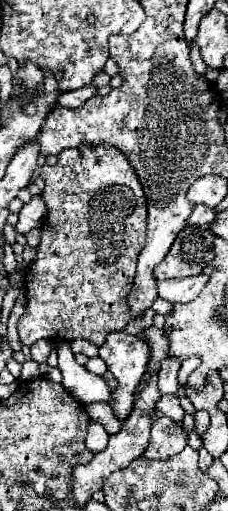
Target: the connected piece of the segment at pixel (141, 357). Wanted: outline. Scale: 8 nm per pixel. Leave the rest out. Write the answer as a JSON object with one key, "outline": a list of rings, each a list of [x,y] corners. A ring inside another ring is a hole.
{"outline":[[[114,331],[108,335],[106,343],[100,347],[100,357],[104,359],[104,363],[108,365],[108,371],[116,377],[118,387],[112,391],[112,399],[110,399],[110,407],[112,411],[118,415],[120,421],[126,421],[126,417],[132,411],[134,405],[134,391],[142,381],[142,375],[148,369],[148,359],[150,359],[150,349],[146,347],[146,343],[142,343],[136,335],[126,335],[124,331]]]}

